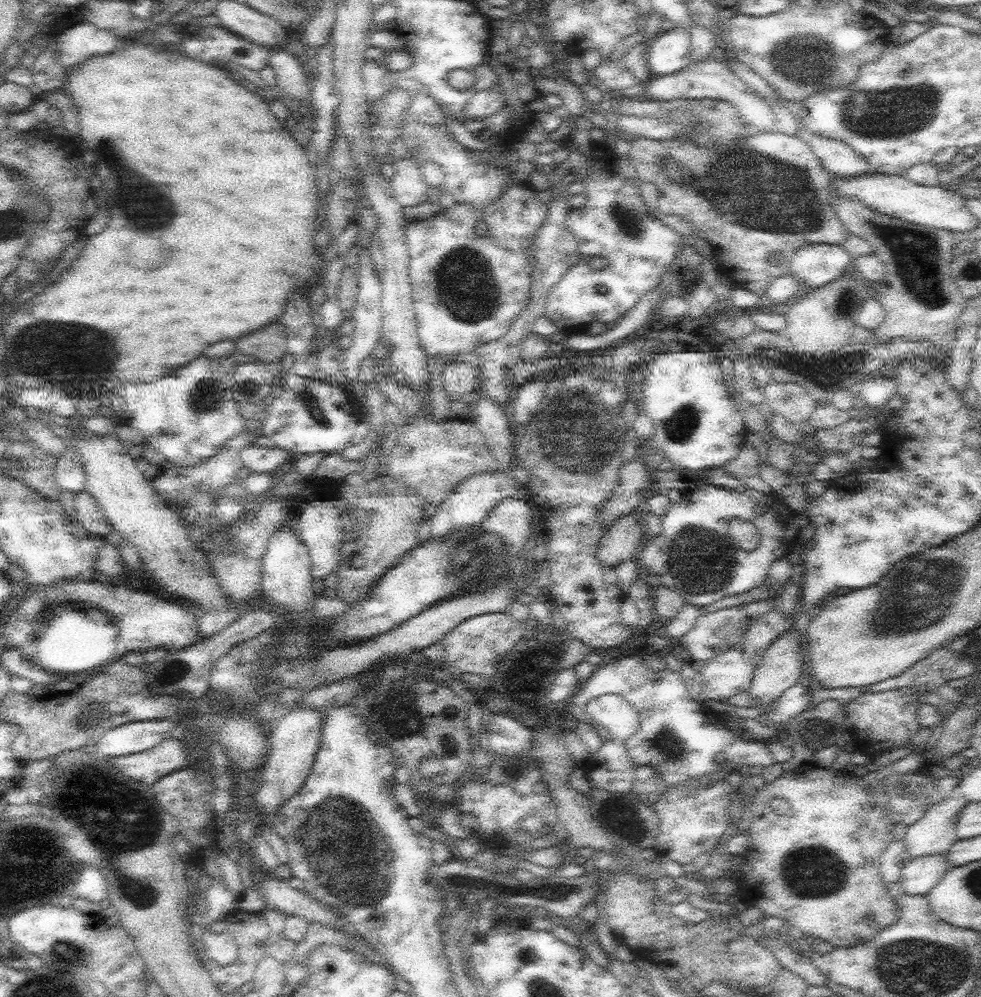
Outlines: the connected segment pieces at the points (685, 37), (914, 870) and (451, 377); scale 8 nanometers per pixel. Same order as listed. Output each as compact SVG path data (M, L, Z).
M667 26L647 48L647 66L651 76L661 78L679 72L691 64L691 36L681 28Z
M921 856L905 864L901 872L901 892L905 896L927 896L949 872L943 856Z
M447 362L441 368L441 380L443 380L443 390L447 392L447 398L455 402L459 398L465 398L471 392L479 392L481 370L465 362L459 362L459 364Z

